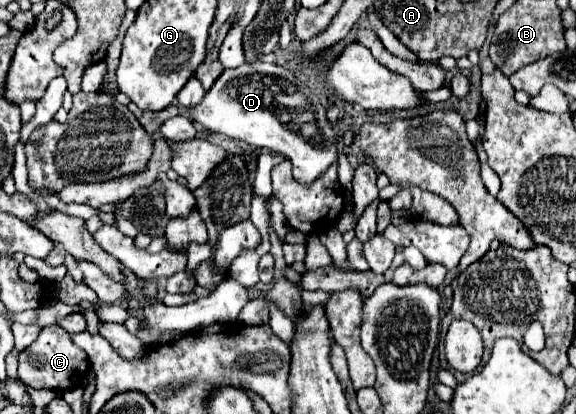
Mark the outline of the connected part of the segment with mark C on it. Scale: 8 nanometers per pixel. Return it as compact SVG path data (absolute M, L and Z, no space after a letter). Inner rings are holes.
M60 326L42 328L40 336L18 354L18 376L24 384L32 388L50 388L54 392L64 392L68 388L76 388L86 380L90 370L90 360L84 350L72 344L70 334Z

